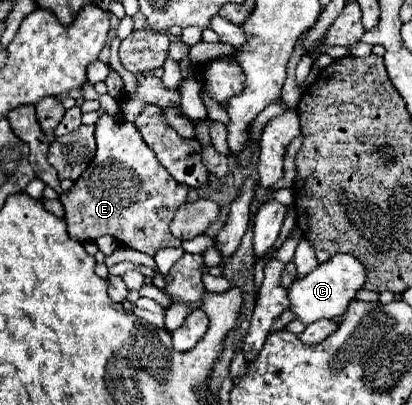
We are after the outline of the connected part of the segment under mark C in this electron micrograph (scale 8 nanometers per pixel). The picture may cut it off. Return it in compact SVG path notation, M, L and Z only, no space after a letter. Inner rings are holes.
M335 253L329 261L319 263L311 273L305 277L299 277L291 283L287 289L287 297L291 301L291 311L297 315L299 321L305 325L317 321L317 319L339 319L345 313L345 307L355 297L359 289L363 289L365 283L365 269L363 265L353 257L345 253Z

